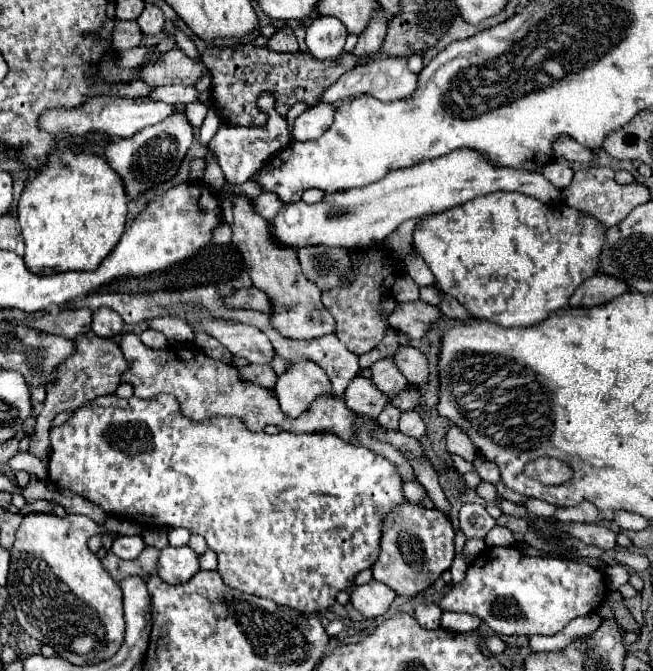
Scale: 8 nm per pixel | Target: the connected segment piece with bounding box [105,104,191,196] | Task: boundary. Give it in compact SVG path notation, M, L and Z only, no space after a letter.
M173 104L173 108L175 108L175 112L169 118L165 118L163 122L149 126L131 138L115 140L113 144L107 146L105 158L111 164L111 168L121 174L129 196L137 196L139 192L145 192L145 190L169 180L177 172L177 168L189 148L191 126L185 118L185 104Z

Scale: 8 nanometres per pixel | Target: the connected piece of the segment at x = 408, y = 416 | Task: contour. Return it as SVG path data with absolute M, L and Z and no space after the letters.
M405 410L399 420L399 430L411 438L421 438L425 434L425 424L415 410Z

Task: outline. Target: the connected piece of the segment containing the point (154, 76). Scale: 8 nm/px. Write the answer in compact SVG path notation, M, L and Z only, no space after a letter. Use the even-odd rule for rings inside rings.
M173 48L169 52L159 54L155 62L147 62L139 68L139 78L149 86L163 86L163 84L183 84L195 86L201 74L207 68L201 62L195 62L183 54L183 50Z

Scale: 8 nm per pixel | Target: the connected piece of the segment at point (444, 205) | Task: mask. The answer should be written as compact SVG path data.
M459 148L441 158L421 162L413 168L393 170L385 178L365 188L343 190L337 194L327 194L317 204L305 204L303 200L287 204L271 224L273 234L283 246L343 246L343 248L369 248L379 246L389 234L393 234L405 220L425 218L441 214L455 206L461 206L477 196L493 192L521 192L533 196L545 204L559 202L561 190L557 190L549 180L537 172L513 170L505 166L491 164L481 152Z

